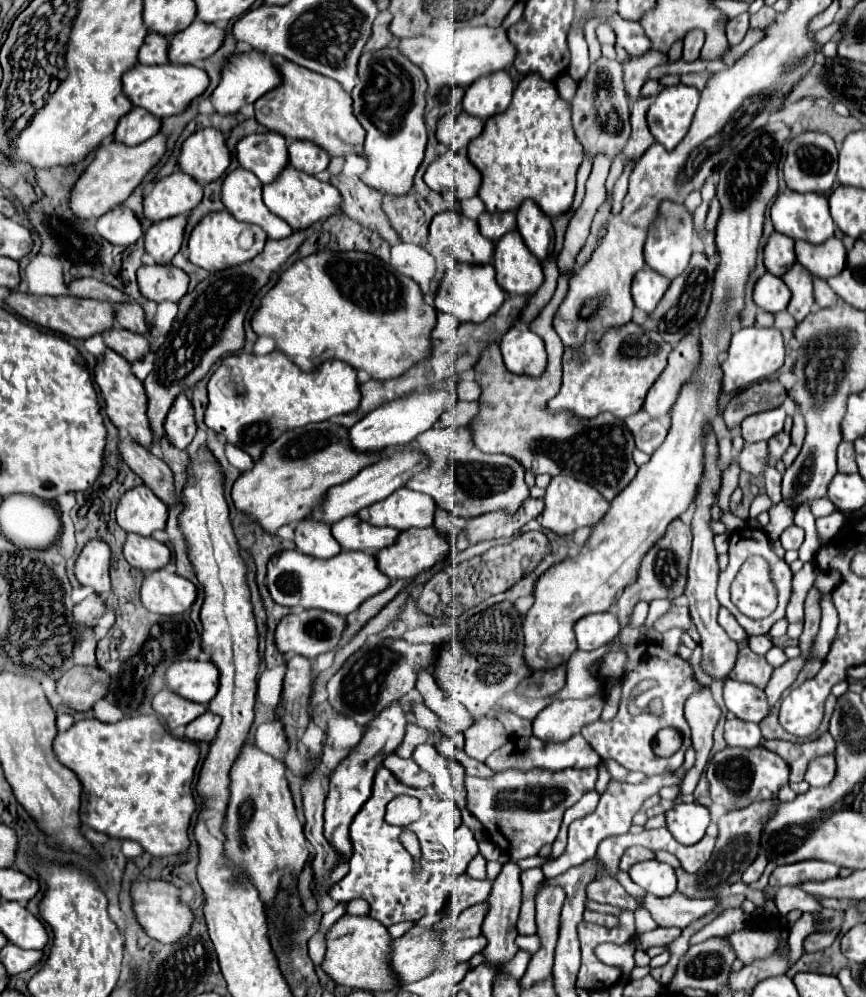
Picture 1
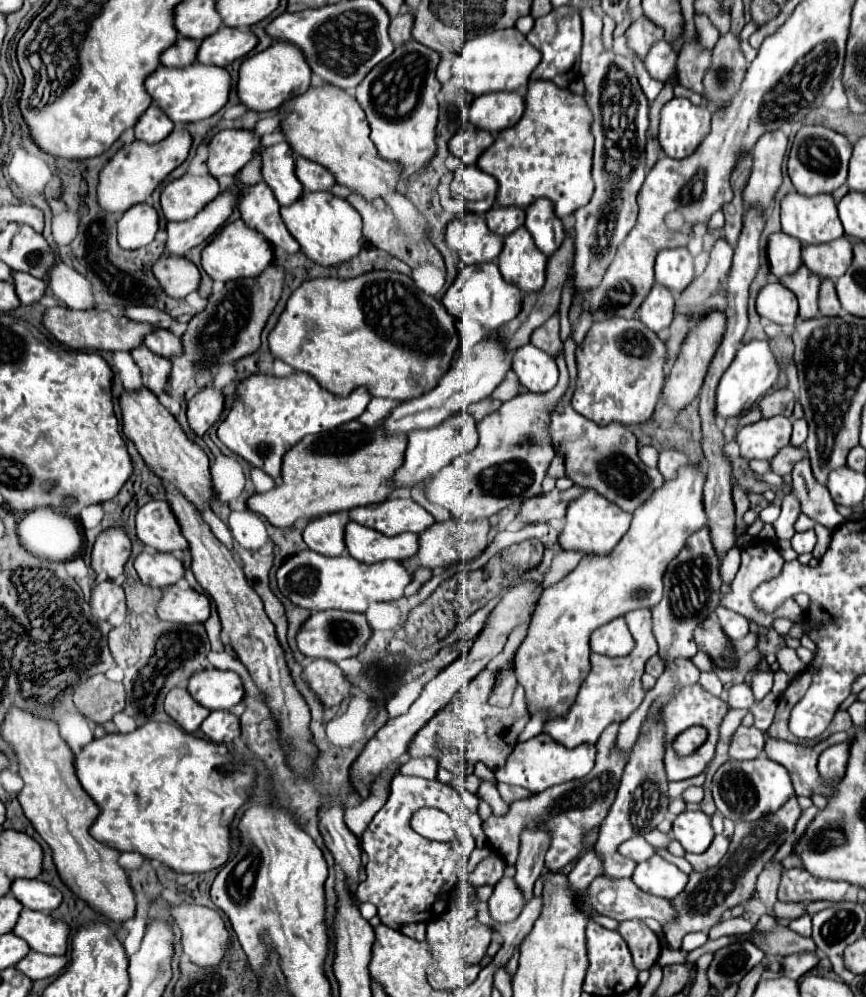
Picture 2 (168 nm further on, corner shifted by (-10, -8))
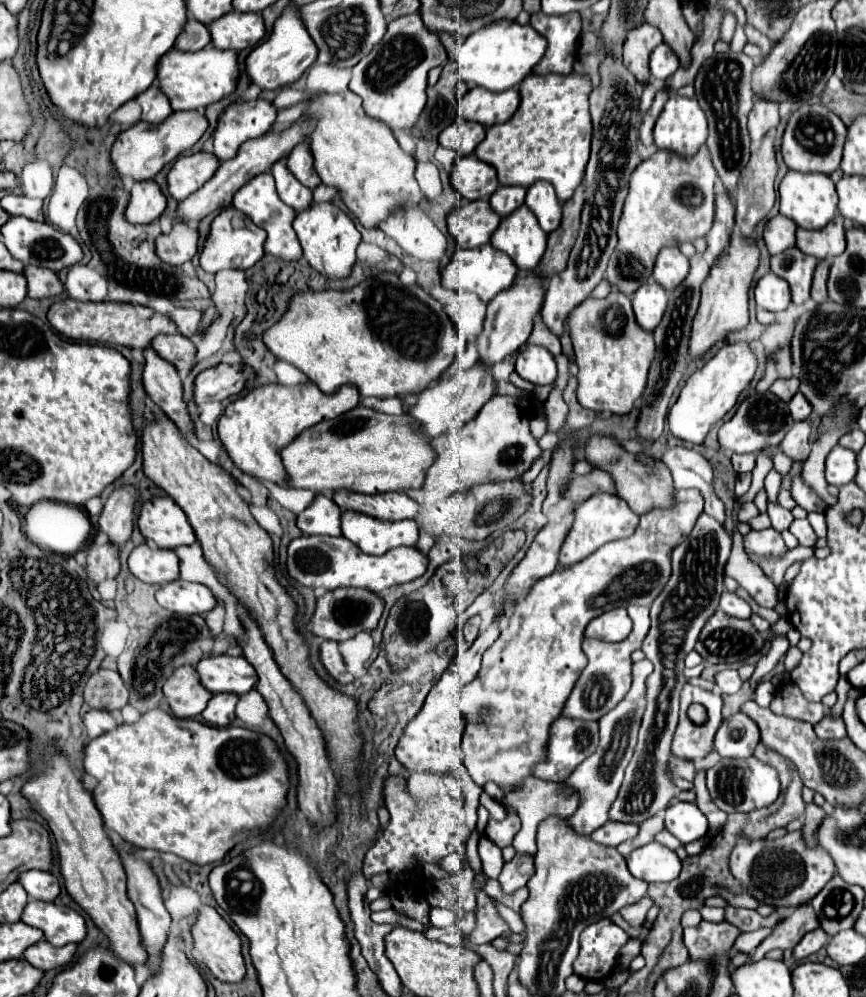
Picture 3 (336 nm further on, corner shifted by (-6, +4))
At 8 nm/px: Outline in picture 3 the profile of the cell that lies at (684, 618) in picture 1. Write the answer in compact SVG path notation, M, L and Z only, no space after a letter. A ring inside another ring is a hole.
M716 610L700 632L696 652L710 664L738 662L756 654L764 638L754 630L750 620L738 620Z

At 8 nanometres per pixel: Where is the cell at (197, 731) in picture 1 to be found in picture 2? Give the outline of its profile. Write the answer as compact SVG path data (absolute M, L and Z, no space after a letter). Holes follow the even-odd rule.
M214 710L202 722L200 728L212 742L218 742L218 744L230 744L234 738L240 736L240 720L228 710Z

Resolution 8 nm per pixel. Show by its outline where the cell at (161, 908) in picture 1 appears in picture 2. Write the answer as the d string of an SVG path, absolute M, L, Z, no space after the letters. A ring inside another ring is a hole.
M178 904L172 906L172 916L178 924L178 928L182 930L182 948L184 954L198 964L200 968L212 970L218 968L220 962L224 960L224 956L230 952L232 948L232 938L230 932L224 926L224 920L220 918L220 914L216 910L210 910L206 906L194 906L194 904Z

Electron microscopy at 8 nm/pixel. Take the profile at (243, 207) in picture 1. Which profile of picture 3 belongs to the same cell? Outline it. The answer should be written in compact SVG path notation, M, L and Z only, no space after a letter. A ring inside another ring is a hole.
M264 172L264 174L258 174L256 178L252 178L250 182L246 182L246 186L242 186L236 194L234 194L234 202L232 202L234 208L238 208L240 212L244 212L248 218L252 218L254 224L258 224L260 228L266 230L268 238L266 238L266 244L264 244L264 250L268 254L274 254L278 258L284 258L284 260L298 260L302 258L302 246L296 238L296 232L292 228L292 220L294 220L294 210L290 210L290 206L286 206L276 190L274 190L274 178L270 172Z

